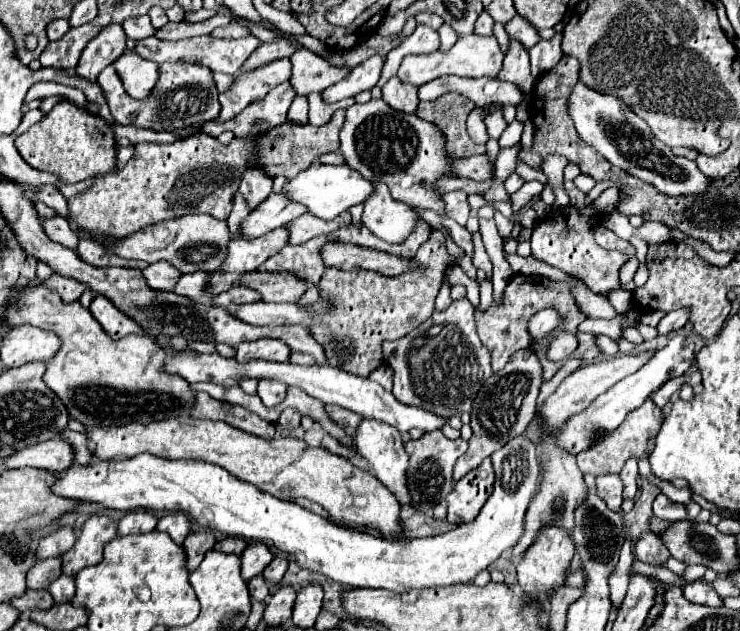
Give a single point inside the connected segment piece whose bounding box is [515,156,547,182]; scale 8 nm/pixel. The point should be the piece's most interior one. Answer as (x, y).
(524, 171)

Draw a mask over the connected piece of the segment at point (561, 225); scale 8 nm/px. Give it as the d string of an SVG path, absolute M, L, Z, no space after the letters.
M609 180L607 182L597 182L597 186L587 194L585 208L567 206L563 210L557 210L557 212L549 214L545 220L541 220L535 226L533 236L531 236L531 254L537 260L543 260L549 266L555 266L555 268L559 268L567 274L573 274L573 276L585 280L585 284L597 294L607 294L607 292L617 290L621 286L619 270L629 260L627 254L605 250L597 242L593 242L593 226L595 226L595 222L599 222L599 214L597 214L595 208L589 208L589 206L609 186L617 186L617 184L609 182Z

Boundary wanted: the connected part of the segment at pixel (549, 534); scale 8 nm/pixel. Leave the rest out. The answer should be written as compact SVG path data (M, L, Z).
M543 526L539 530L535 542L529 546L529 550L525 550L525 554L517 566L517 578L519 578L521 588L525 590L525 596L529 596L533 600L545 600L553 588L563 586L567 566L569 566L573 554L575 554L575 548L573 548L573 540L571 540L569 532L561 530L561 526Z

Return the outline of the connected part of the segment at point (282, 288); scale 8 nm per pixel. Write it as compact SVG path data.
M251 270L249 274L241 274L239 280L243 286L257 290L265 302L297 302L307 290L307 282L293 278L293 274L261 274L261 270Z

